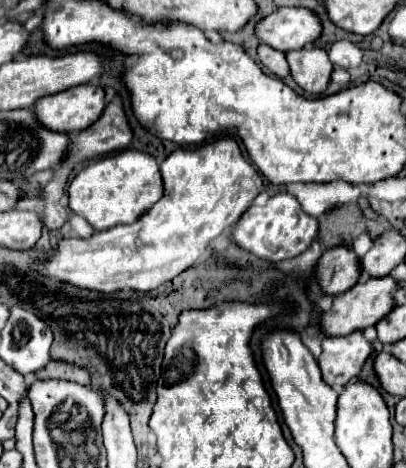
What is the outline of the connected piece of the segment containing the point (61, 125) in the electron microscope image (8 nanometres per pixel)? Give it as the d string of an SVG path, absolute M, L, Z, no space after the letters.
M80 84L36 100L34 112L44 126L56 132L80 132L100 118L104 106L104 88L100 84Z

